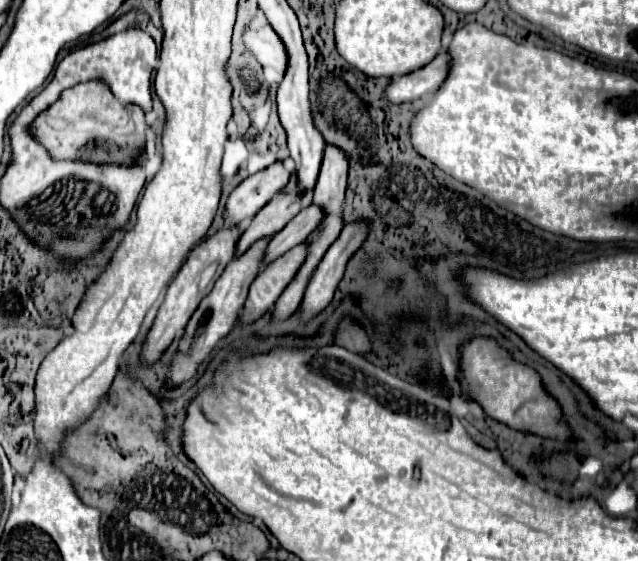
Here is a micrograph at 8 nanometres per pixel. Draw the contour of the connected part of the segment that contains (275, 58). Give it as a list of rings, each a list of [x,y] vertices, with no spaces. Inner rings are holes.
[[[264,26],[256,32],[246,30],[244,44],[252,52],[252,56],[262,64],[262,68],[284,76],[284,70],[288,66],[288,52],[284,50],[284,44],[280,42],[280,36],[272,30],[272,26]]]

